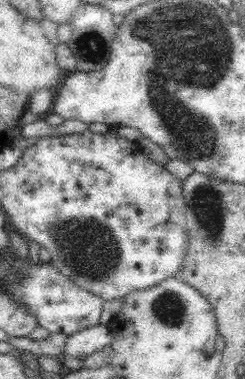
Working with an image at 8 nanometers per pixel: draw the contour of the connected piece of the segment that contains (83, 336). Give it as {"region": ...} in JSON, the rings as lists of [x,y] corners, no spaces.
{"region":[[[98,323],[96,326],[85,328],[67,338],[65,352],[75,359],[84,359],[86,356],[110,347],[115,337],[108,326]]]}

